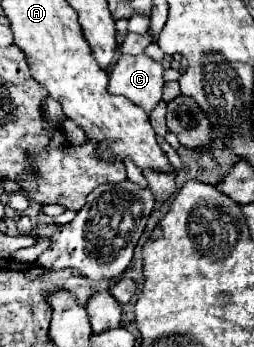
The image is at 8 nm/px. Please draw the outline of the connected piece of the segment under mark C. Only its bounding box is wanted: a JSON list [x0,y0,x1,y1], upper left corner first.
[107,54,163,112]

